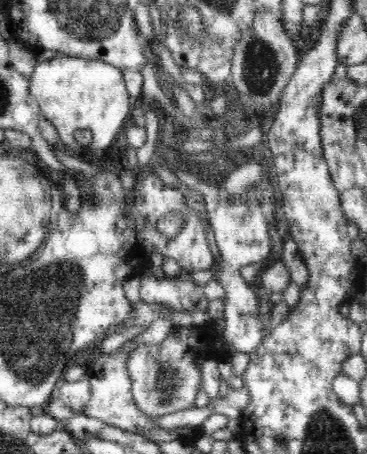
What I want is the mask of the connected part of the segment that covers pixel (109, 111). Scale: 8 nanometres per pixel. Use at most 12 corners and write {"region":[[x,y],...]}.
{"region":[[41,56],[30,93],[60,142],[112,146],[130,123],[118,67]]}

